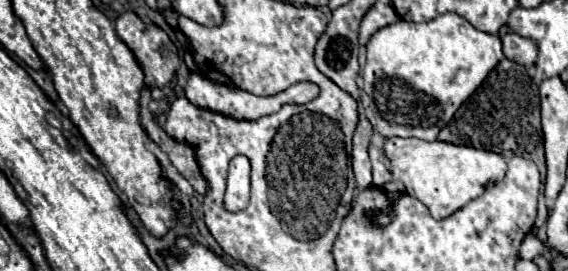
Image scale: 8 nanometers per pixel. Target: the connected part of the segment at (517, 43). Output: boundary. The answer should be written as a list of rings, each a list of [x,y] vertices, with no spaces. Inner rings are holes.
[[[509,32],[501,38],[503,42],[503,54],[505,58],[517,62],[517,64],[523,64],[523,66],[529,66],[529,64],[535,64],[537,60],[537,46],[533,40],[529,38],[521,38],[519,34],[515,32]]]

